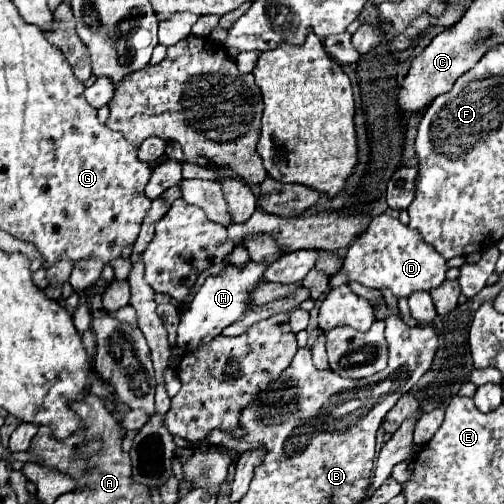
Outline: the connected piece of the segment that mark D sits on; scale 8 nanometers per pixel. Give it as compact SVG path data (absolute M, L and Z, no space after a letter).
M383 214L375 216L369 230L349 246L343 272L331 276L329 284L339 286L355 280L367 288L389 288L397 298L409 298L411 292L441 286L447 270L447 260L433 246L429 246L419 232L413 232L397 218Z

